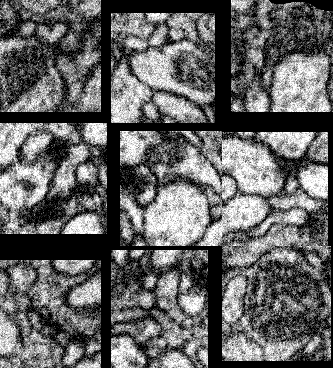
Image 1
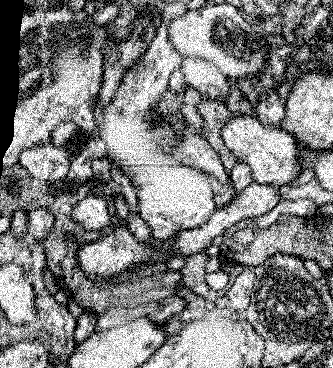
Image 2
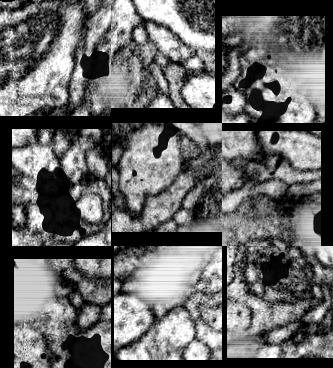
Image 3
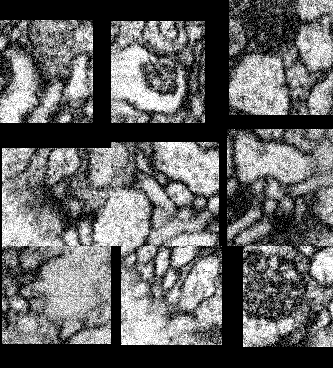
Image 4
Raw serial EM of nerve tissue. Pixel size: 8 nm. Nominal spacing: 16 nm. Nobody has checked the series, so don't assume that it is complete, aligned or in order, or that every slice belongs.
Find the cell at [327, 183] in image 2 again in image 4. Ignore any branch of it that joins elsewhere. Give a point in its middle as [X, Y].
[253, 160]

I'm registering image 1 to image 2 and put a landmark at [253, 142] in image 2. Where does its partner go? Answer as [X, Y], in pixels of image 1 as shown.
[235, 156]

